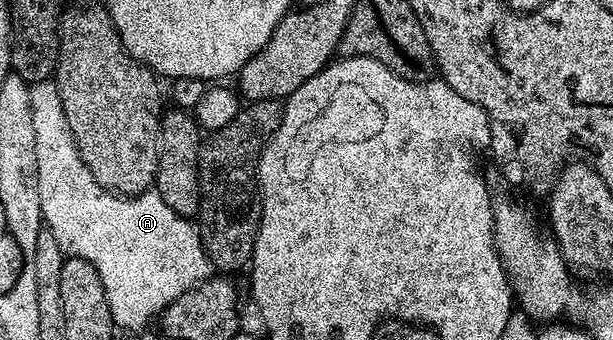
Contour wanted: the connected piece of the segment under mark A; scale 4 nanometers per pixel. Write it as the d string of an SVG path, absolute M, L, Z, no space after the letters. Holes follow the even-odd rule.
M53 80L46 82L36 82L31 86L31 95L29 96L29 108L33 108L33 144L37 148L37 188L41 196L41 212L46 229L53 232L53 236L57 240L57 244L62 248L64 255L72 258L80 258L81 260L89 260L89 264L93 264L93 268L99 270L101 276L101 284L105 288L105 296L109 300L111 309L116 319L123 318L139 318L143 314L146 306L155 306L162 308L169 305L173 300L177 300L177 296L181 296L185 292L189 292L195 286L199 286L202 282L206 282L212 277L213 267L207 258L207 253L203 247L203 240L199 236L196 223L190 217L173 212L173 208L169 208L169 204L165 204L165 200L161 200L158 192L148 192L146 194L136 194L134 196L120 196L104 190L101 184L97 184L97 180L89 172L89 168L81 160L79 149L75 147L73 140L73 132L69 132L69 120L65 120L65 112L59 103L59 93L57 92L57 84ZM119 254L127 254L127 263L123 266L123 287L119 287L115 283L115 274L111 271L111 265L118 260Z

